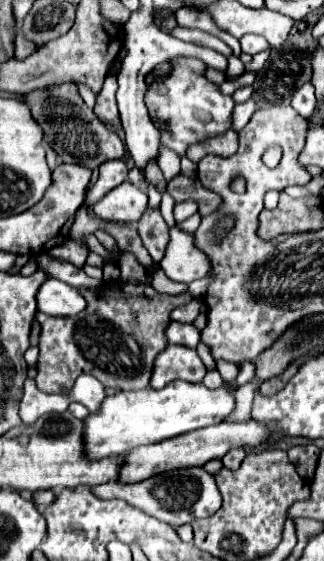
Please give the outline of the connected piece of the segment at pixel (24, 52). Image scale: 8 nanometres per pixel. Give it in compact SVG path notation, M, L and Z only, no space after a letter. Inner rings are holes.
M18 32L18 34L16 34L16 58L24 60L24 58L26 58L30 52L34 52L34 50L36 50L36 44L32 44L30 40L26 40L24 34Z

